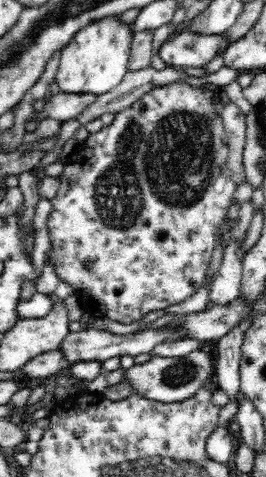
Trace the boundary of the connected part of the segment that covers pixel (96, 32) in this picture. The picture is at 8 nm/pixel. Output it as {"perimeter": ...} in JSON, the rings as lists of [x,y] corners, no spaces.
{"perimeter":[[[120,16],[105,18],[80,29],[73,39],[61,50],[61,59],[56,72],[55,80],[59,89],[64,94],[93,94],[101,95],[113,91],[121,81],[127,71],[127,59],[129,57],[129,47],[131,47],[131,30],[129,24],[123,23]]]}

